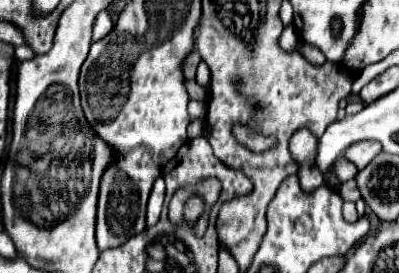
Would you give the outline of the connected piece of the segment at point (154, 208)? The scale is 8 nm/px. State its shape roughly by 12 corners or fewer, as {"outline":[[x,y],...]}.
{"outline":[[159,177],[147,205],[147,227],[159,221],[165,183]]}

